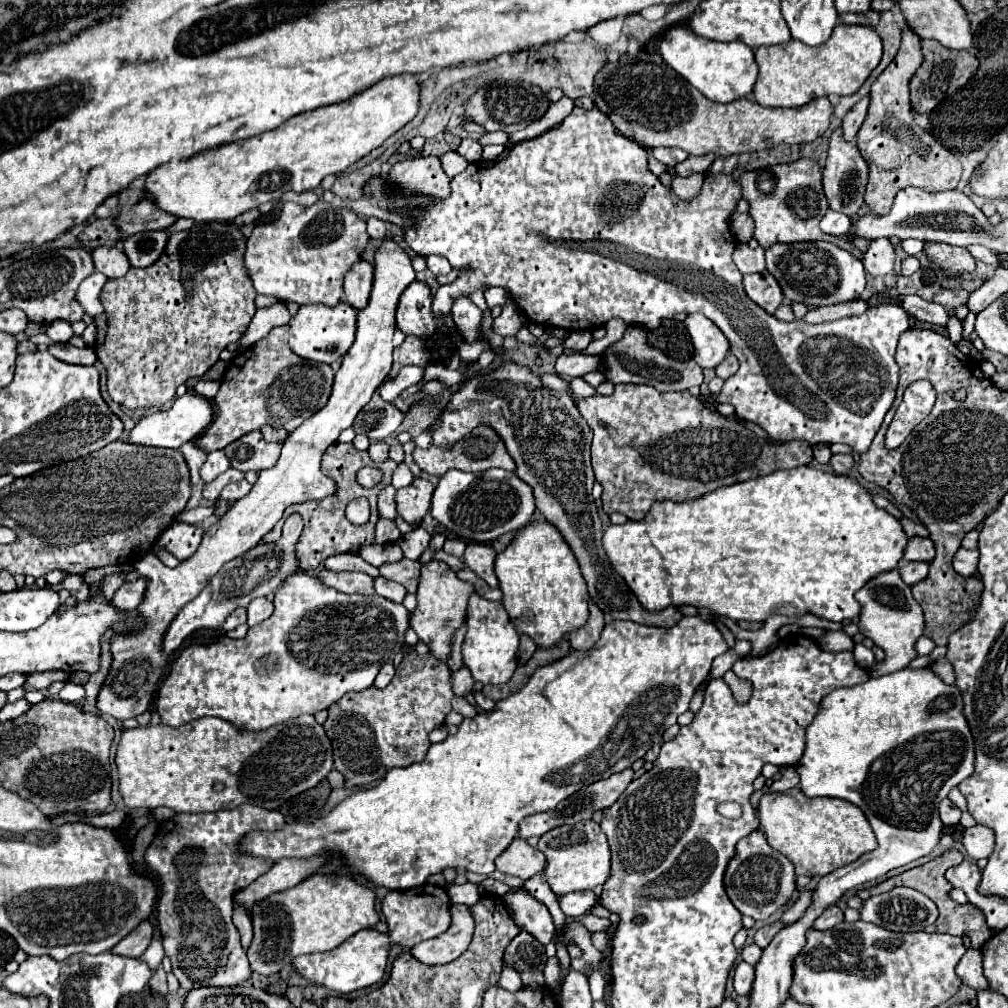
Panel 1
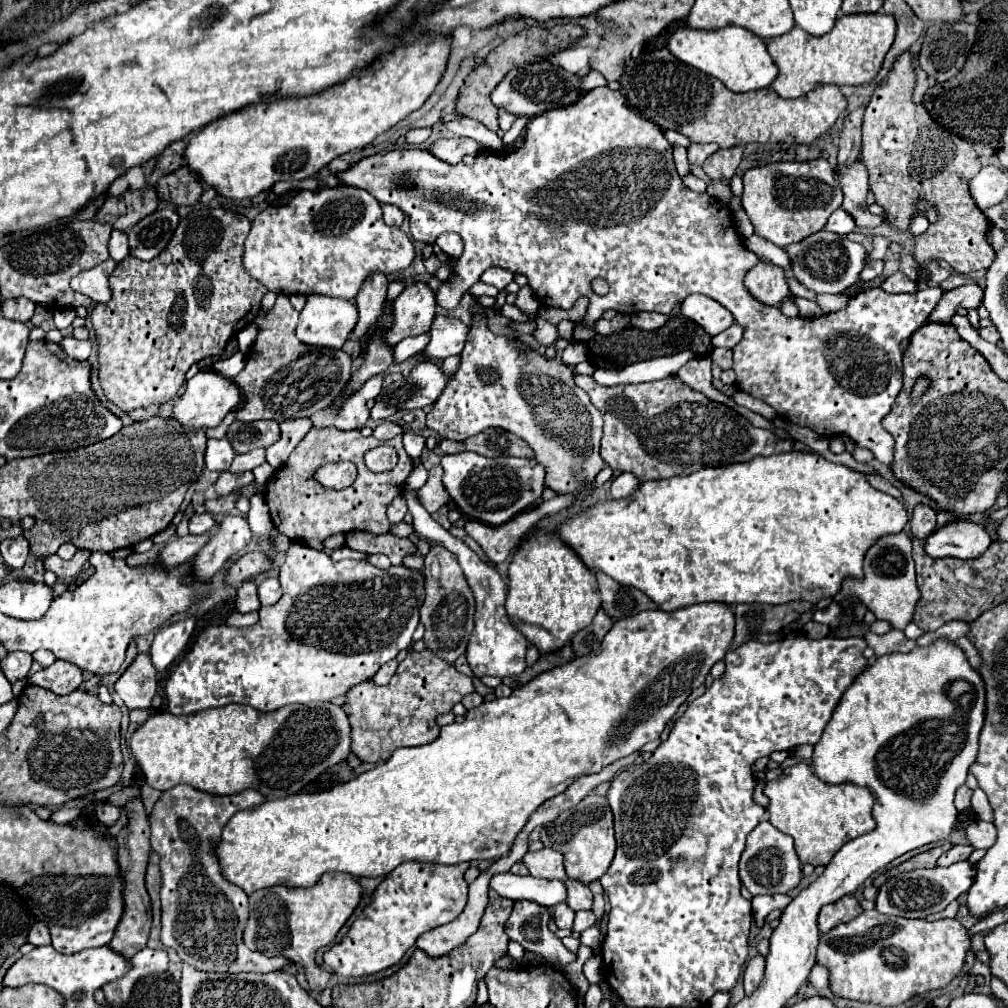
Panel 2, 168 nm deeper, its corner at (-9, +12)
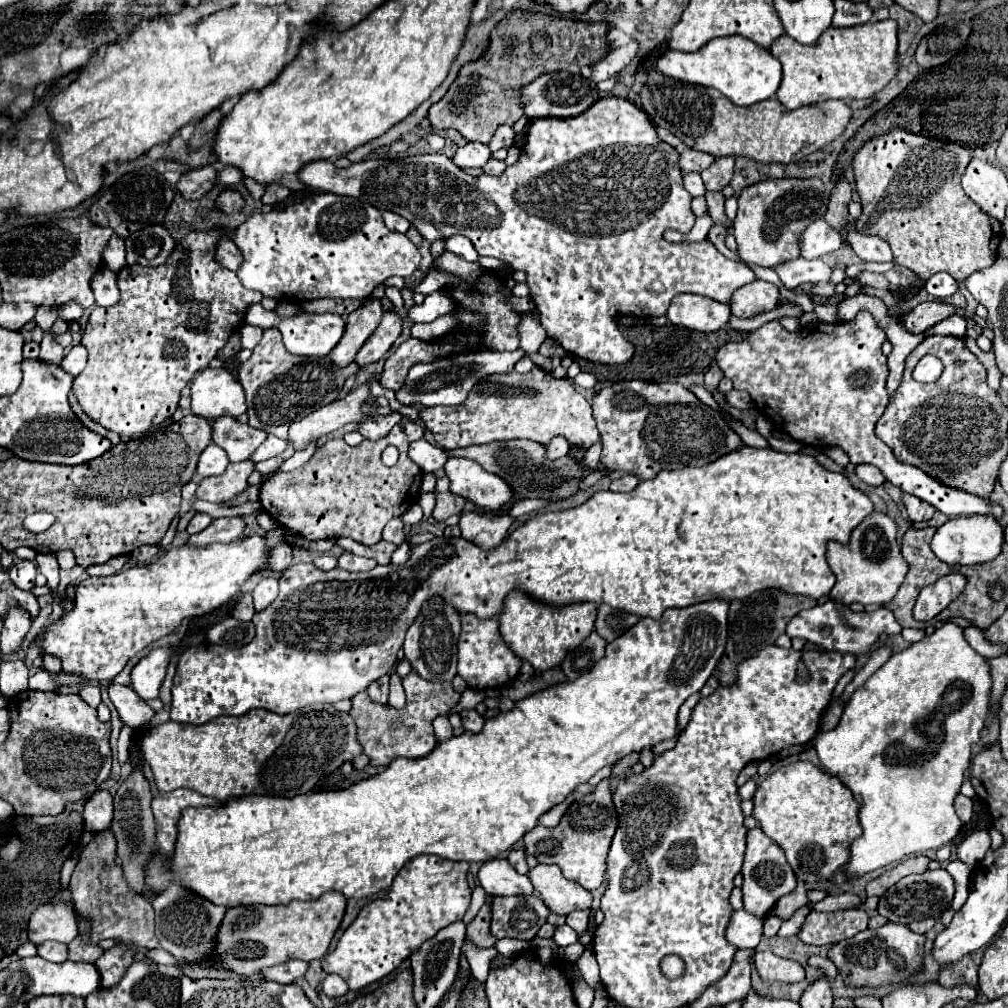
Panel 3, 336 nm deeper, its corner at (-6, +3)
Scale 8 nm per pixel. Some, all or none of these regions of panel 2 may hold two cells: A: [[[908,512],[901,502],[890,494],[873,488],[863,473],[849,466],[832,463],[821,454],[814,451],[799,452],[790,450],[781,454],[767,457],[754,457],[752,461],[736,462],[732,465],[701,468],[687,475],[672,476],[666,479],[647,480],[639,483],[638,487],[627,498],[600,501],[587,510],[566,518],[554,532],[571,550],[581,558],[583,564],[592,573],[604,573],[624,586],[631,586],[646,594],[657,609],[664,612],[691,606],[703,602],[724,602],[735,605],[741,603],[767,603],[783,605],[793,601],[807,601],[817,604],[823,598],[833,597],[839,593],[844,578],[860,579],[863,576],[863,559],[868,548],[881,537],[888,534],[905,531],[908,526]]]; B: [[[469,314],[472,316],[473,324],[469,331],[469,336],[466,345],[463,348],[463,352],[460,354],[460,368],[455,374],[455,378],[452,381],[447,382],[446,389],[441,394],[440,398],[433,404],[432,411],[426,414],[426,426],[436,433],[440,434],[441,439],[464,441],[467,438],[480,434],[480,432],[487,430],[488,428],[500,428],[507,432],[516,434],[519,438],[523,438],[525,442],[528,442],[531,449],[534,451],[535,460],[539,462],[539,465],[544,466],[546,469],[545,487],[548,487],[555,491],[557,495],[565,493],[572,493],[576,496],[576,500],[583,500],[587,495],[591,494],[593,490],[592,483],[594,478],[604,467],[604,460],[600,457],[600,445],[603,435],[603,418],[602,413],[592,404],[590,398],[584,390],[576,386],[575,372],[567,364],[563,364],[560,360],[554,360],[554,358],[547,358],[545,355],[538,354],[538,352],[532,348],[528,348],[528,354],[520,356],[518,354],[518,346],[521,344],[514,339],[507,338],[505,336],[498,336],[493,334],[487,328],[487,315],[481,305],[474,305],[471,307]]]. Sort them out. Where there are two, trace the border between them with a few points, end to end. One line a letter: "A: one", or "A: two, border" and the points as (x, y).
A: one
B: one

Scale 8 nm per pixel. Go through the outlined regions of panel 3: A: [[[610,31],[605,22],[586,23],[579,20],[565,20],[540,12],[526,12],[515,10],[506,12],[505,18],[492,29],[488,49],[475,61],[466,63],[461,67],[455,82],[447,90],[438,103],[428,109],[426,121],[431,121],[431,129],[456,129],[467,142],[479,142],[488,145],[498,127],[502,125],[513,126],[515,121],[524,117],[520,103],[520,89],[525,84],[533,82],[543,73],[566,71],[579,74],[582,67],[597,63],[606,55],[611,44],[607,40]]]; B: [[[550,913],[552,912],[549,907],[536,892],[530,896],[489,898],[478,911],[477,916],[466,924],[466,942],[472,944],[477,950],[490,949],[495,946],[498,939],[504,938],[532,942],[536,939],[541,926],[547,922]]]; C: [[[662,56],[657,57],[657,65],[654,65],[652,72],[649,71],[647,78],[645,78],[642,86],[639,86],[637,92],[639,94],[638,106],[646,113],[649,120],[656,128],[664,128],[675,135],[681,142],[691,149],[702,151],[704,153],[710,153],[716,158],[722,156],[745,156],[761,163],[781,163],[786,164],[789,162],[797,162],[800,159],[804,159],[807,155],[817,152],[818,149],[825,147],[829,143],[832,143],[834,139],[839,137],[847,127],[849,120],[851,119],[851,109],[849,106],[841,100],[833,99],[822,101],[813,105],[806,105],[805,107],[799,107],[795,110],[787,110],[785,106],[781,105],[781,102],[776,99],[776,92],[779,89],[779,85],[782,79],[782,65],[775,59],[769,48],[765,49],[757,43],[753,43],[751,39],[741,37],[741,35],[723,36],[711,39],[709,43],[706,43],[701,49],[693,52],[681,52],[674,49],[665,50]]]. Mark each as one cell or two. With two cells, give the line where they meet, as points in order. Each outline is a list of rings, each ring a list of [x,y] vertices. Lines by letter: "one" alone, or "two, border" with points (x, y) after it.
A: one
B: two, border (489, 899), (492, 908), (490, 932), (497, 939)
C: two, border (654, 68), (673, 78), (716, 88), (740, 105), (752, 104), (775, 96)

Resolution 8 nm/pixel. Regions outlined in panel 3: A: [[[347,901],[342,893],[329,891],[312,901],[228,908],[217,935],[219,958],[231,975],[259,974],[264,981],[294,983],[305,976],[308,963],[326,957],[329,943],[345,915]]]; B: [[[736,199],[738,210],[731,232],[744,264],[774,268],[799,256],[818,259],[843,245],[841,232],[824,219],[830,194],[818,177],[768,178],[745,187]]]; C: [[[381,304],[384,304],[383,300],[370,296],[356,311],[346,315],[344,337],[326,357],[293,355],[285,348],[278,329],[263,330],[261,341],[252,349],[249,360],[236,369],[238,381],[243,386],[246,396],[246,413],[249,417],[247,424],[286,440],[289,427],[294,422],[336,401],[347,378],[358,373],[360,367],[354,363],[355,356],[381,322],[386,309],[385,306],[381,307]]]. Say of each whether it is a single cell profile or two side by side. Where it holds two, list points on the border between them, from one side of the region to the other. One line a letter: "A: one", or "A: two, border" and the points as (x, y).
A: two, border (307, 963), (296, 958), (289, 959), (273, 966), (263, 967), (258, 973)
B: two, border (823, 218), (818, 218), (800, 236), (800, 255)
C: two, border (329, 356), (340, 366), (353, 362)

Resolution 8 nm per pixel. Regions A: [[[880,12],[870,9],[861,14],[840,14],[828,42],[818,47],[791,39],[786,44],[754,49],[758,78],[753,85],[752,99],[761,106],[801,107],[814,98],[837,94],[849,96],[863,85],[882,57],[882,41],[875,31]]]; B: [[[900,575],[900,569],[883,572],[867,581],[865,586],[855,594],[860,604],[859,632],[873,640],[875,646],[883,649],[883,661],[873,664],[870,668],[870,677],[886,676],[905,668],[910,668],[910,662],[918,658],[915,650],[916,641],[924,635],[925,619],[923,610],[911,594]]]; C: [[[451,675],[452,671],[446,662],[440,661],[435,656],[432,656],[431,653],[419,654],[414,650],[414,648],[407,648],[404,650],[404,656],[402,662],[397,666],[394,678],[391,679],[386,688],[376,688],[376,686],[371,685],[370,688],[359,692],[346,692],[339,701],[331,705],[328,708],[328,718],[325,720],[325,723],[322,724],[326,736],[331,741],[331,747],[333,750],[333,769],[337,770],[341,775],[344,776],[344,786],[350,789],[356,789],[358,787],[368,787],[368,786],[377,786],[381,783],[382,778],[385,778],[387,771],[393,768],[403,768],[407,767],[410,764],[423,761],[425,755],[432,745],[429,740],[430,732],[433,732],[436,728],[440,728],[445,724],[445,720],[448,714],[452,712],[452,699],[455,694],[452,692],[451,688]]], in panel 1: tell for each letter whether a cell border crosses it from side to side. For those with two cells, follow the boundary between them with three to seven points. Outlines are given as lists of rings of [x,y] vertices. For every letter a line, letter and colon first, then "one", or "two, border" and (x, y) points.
A: two, border (839, 22), (860, 24), (874, 29)
B: one
C: one

